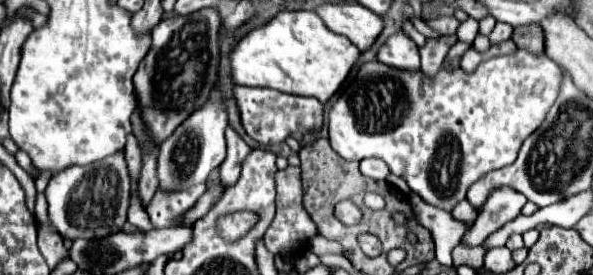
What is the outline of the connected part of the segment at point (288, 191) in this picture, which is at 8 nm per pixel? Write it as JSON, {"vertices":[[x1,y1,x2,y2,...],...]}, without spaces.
{"vertices":[[288,166,286,170,278,170,274,174,274,182,276,182,276,216,270,224,270,228,266,230,266,248,272,254,280,254,280,252,300,252,308,246,308,242,312,240,312,236,318,234,316,224,312,222,312,218,308,216,308,212,302,206,302,184,300,184,300,168]]}

